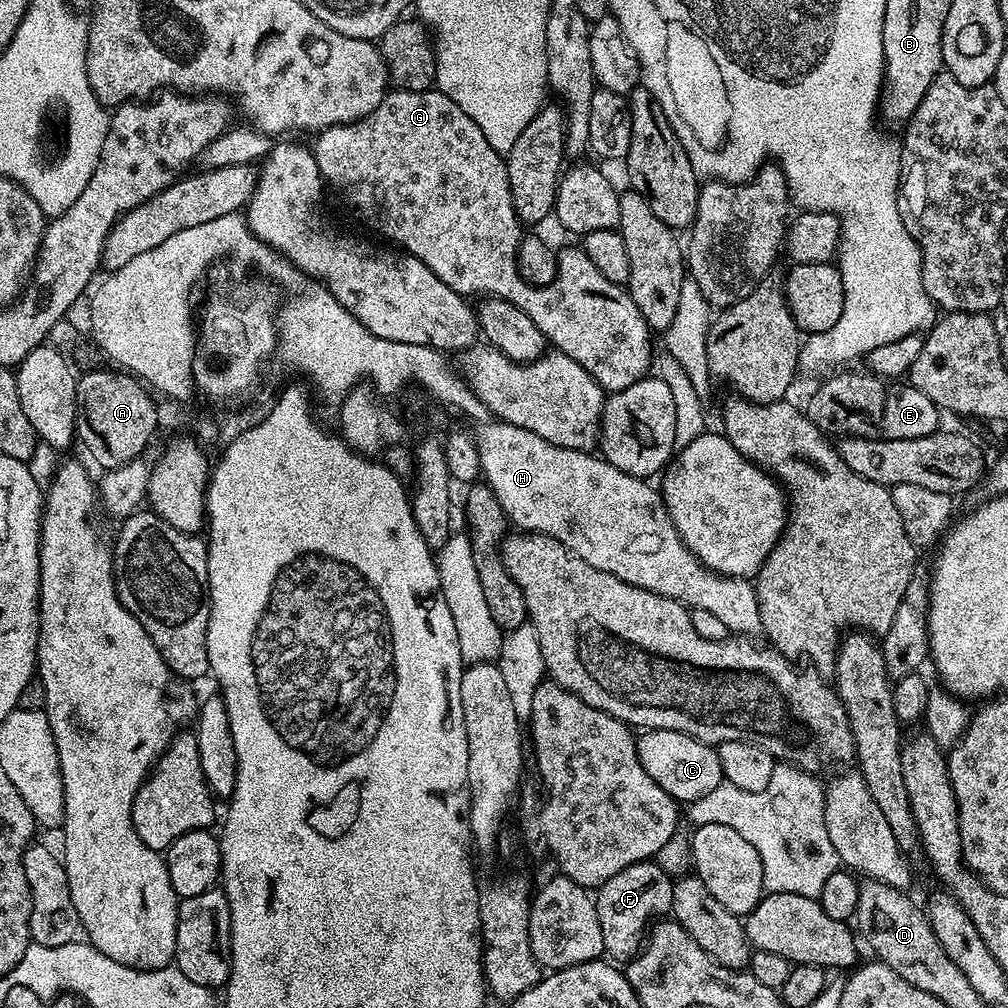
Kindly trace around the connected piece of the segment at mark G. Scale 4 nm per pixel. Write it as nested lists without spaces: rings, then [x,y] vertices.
[[[392,90],[385,95],[384,101],[374,111],[363,116],[361,120],[356,120],[353,124],[335,124],[325,128],[315,137],[315,140],[316,161],[325,185],[329,189],[337,188],[374,227],[381,228],[393,240],[393,242],[391,241],[393,245],[399,246],[412,256],[416,256],[432,273],[438,278],[442,278],[442,282],[446,282],[446,286],[450,286],[465,298],[473,298],[472,296],[477,295],[476,297],[496,296],[499,300],[509,300],[514,307],[522,310],[522,314],[530,314],[530,322],[534,322],[534,326],[538,326],[538,330],[542,330],[545,341],[555,351],[565,352],[570,358],[574,358],[574,362],[578,362],[578,366],[582,366],[582,370],[586,370],[586,374],[590,374],[590,378],[594,378],[594,382],[598,382],[598,386],[603,388],[605,393],[611,394],[618,390],[626,390],[626,386],[634,386],[634,382],[649,375],[651,368],[648,367],[651,364],[653,367],[654,364],[654,356],[652,360],[652,339],[654,339],[652,329],[648,327],[646,318],[642,318],[642,310],[638,310],[638,306],[632,295],[628,293],[627,287],[602,278],[602,274],[598,274],[594,262],[590,262],[590,258],[586,258],[583,247],[576,246],[576,248],[564,249],[561,247],[559,249],[558,274],[554,278],[554,282],[550,282],[547,288],[534,288],[525,282],[522,274],[518,274],[516,255],[520,245],[522,225],[516,219],[516,212],[512,208],[512,195],[508,189],[505,157],[496,152],[494,146],[490,146],[490,142],[486,142],[486,134],[482,134],[482,130],[478,130],[478,126],[474,126],[470,114],[466,114],[466,110],[462,110],[462,106],[458,106],[458,102],[450,102],[450,98],[446,98],[446,94],[442,94],[439,90],[427,92]]]

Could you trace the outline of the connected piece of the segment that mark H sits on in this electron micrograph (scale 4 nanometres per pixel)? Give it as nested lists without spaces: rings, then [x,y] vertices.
[[[504,421],[479,423],[473,436],[484,482],[494,490],[503,512],[515,527],[518,526],[517,529],[540,532],[562,542],[562,546],[569,548],[578,558],[590,562],[590,566],[598,566],[598,570],[614,574],[614,578],[622,578],[622,582],[630,582],[630,586],[678,600],[689,609],[710,610],[710,614],[722,618],[729,633],[737,637],[756,638],[756,635],[759,637],[763,633],[755,583],[743,576],[720,576],[711,572],[684,545],[664,504],[663,495],[657,489],[655,492],[647,479],[618,470],[618,466],[604,459],[603,455],[554,446],[554,442],[538,438],[533,431]]]

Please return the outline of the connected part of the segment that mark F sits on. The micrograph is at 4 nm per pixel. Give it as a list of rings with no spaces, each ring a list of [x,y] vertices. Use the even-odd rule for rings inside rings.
[[[644,860],[641,864],[626,866],[626,870],[614,874],[614,878],[595,889],[594,899],[604,951],[613,961],[631,960],[640,951],[653,921],[671,913],[673,883],[673,877],[659,863]]]

